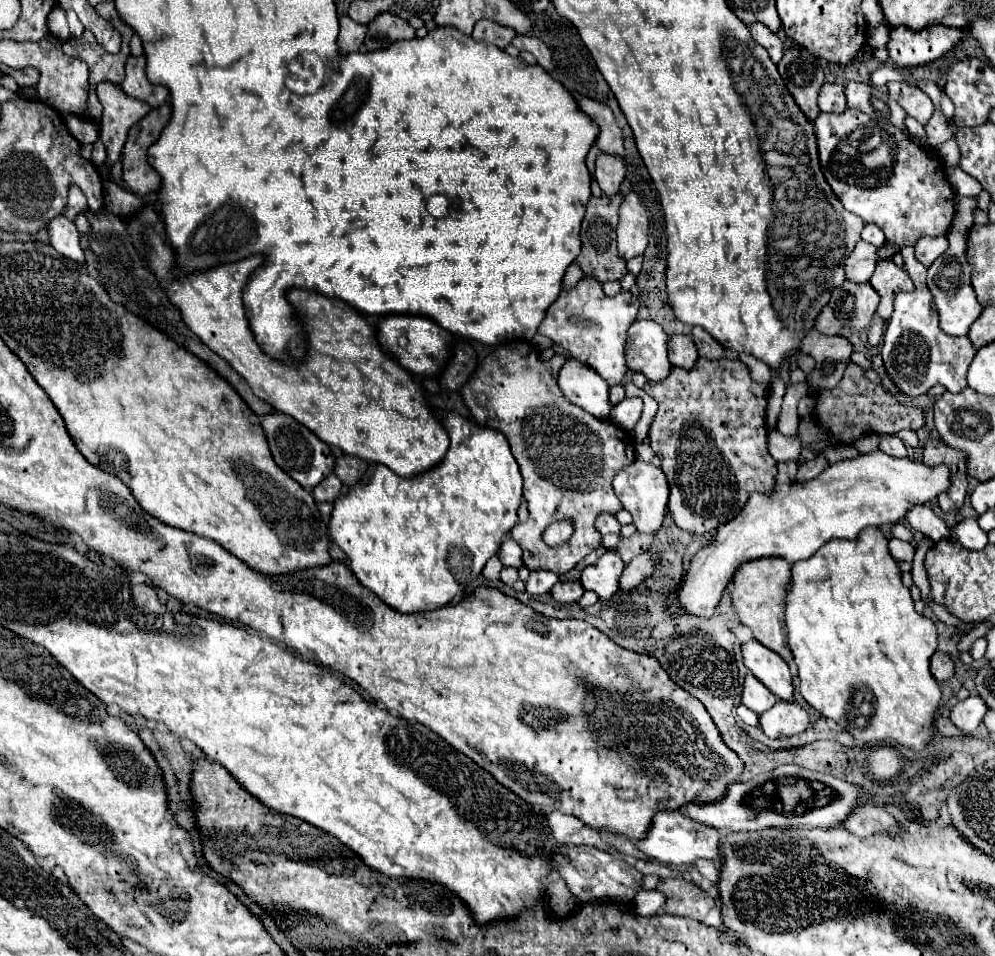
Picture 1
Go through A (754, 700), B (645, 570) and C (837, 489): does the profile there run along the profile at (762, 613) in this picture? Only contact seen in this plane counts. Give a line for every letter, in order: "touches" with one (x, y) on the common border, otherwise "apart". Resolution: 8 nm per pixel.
A: apart
B: apart
C: touches (758, 558)

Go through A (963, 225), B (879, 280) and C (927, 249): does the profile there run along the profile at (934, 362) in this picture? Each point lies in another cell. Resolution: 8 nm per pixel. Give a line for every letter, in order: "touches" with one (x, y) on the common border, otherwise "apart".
A: touches (936, 311)
B: touches (902, 291)
C: touches (918, 260)

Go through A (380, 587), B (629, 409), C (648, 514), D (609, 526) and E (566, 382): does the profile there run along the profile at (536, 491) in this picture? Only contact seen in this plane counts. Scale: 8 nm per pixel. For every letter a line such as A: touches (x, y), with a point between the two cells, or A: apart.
A: touches (511, 453)
B: touches (617, 426)
C: touches (613, 480)
D: touches (595, 520)
E: touches (573, 402)

